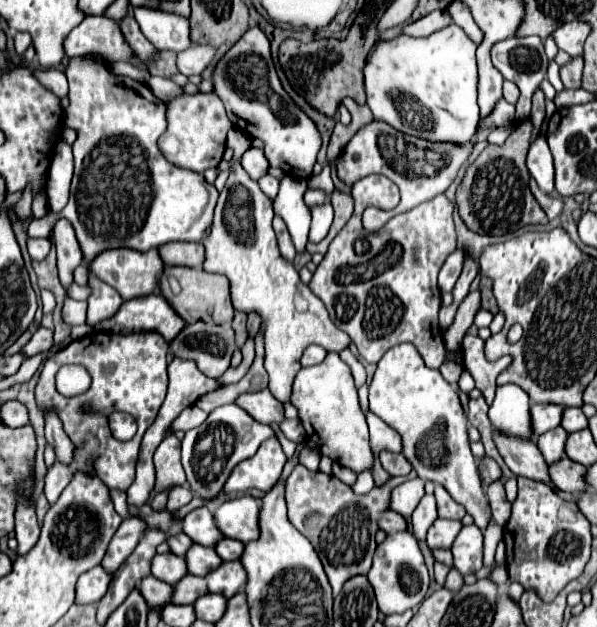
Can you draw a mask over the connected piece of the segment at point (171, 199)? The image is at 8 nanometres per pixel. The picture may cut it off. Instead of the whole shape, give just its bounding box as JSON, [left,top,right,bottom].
[27,55,219,327]

